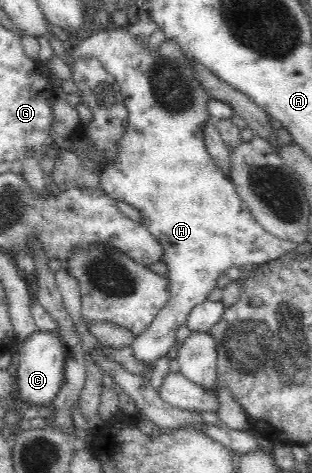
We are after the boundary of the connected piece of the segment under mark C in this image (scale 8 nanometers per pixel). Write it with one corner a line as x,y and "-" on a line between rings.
50,330
32,332
22,347
18,348
19,365
17,376
17,397
26,405
50,405
58,395
62,384
62,368
64,368
64,346
60,337

